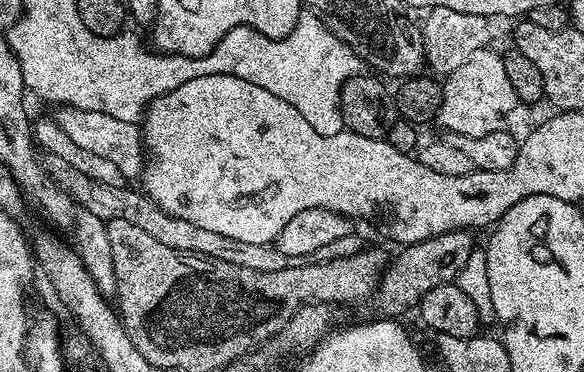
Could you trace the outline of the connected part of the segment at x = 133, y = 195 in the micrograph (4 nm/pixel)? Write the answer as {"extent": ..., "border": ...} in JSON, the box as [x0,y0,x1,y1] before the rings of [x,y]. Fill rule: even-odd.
{"extent":[41,153,366,271],"border":[[[42,153],[41,159],[45,173],[74,199],[79,208],[91,211],[96,218],[105,221],[110,221],[112,218],[125,219],[128,223],[142,228],[148,235],[151,235],[152,239],[167,244],[173,250],[215,258],[217,261],[233,263],[236,267],[251,268],[252,271],[282,271],[292,267],[321,265],[332,259],[350,258],[354,254],[361,253],[366,245],[357,233],[350,232],[343,238],[336,239],[335,242],[328,243],[325,247],[320,247],[319,250],[310,255],[286,255],[273,244],[241,242],[238,239],[217,234],[216,231],[205,230],[204,227],[199,227],[196,223],[189,223],[186,219],[168,215],[145,192],[130,189],[125,184],[109,186],[108,183],[97,182],[95,179],[89,178],[88,175],[81,174],[72,163],[51,153]]]}

